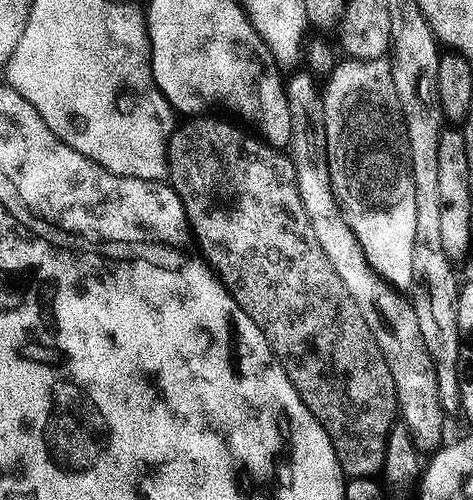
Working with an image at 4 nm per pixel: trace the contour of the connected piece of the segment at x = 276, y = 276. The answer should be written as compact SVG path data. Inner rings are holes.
M201 114L196 118L186 119L185 124L178 123L173 129L173 135L169 137L169 175L168 183L172 184L175 194L179 194L179 198L183 202L183 208L189 218L189 226L195 237L196 243L199 245L201 254L208 260L210 267L221 281L225 283L225 289L228 290L235 298L235 302L247 314L247 318L251 318L259 326L259 330L263 330L263 334L267 338L267 342L271 346L273 353L277 355L277 360L283 366L283 370L287 374L287 378L291 378L291 386L295 386L295 390L299 394L299 398L303 398L303 406L307 406L307 410L311 410L311 414L315 414L315 418L323 426L323 430L327 430L327 438L331 438L331 446L335 446L335 458L339 462L339 466L345 471L346 477L352 478L355 476L372 476L376 477L378 473L385 467L385 455L387 454L387 438L389 432L393 429L393 425L398 423L399 409L397 406L397 395L395 394L395 378L391 378L391 370L387 366L387 362L383 358L383 354L379 350L379 346L375 342L375 338L371 334L371 330L367 326L367 322L363 318L363 314L359 314L359 306L355 306L355 302L351 298L351 294L347 294L347 290L343 286L343 282L339 282L339 274L335 274L335 266L331 266L331 262L327 262L327 254L323 254L323 246L319 246L319 238L315 238L315 230L311 230L311 218L307 218L307 210L303 210L303 198L299 198L299 190L297 189L297 175L295 174L295 166L292 159L284 151L272 148L271 145L265 143L264 140L256 135L250 134L244 127L238 126L236 123L230 122L228 119L216 120L216 115Z

